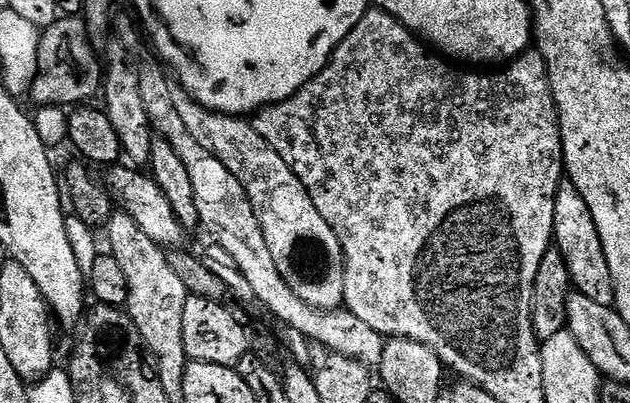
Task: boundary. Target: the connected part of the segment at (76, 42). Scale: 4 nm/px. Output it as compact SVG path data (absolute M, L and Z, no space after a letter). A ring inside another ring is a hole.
M59 17L50 27L40 34L40 49L37 53L37 77L33 81L29 92L30 98L35 98L43 107L67 107L83 105L94 95L98 96L103 89L105 67L101 62L101 55L95 52L93 37L87 31L87 24L79 17Z

